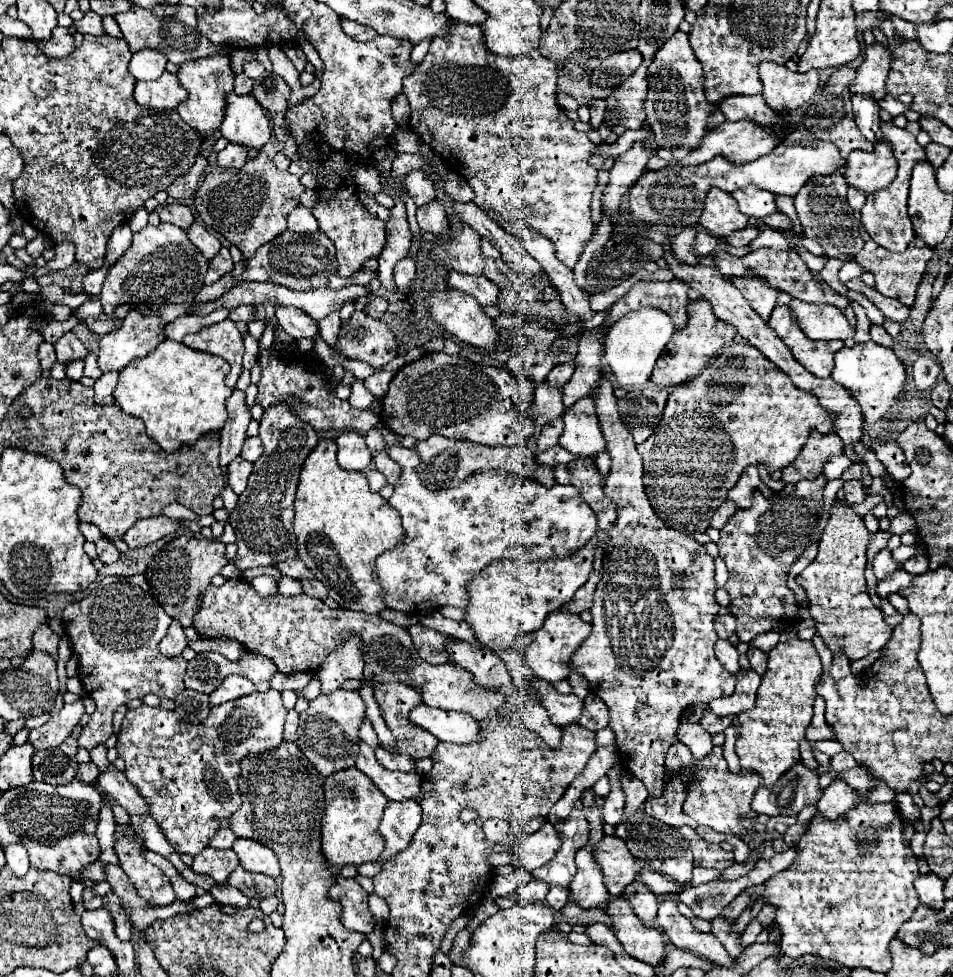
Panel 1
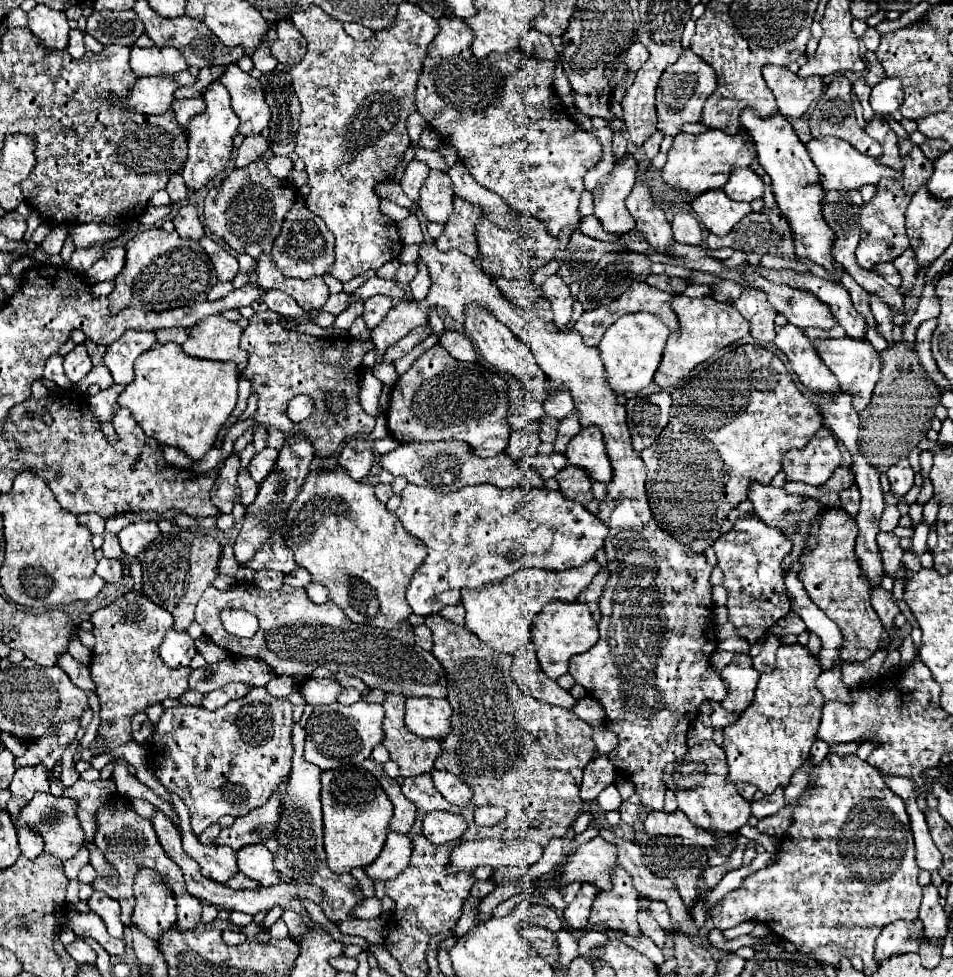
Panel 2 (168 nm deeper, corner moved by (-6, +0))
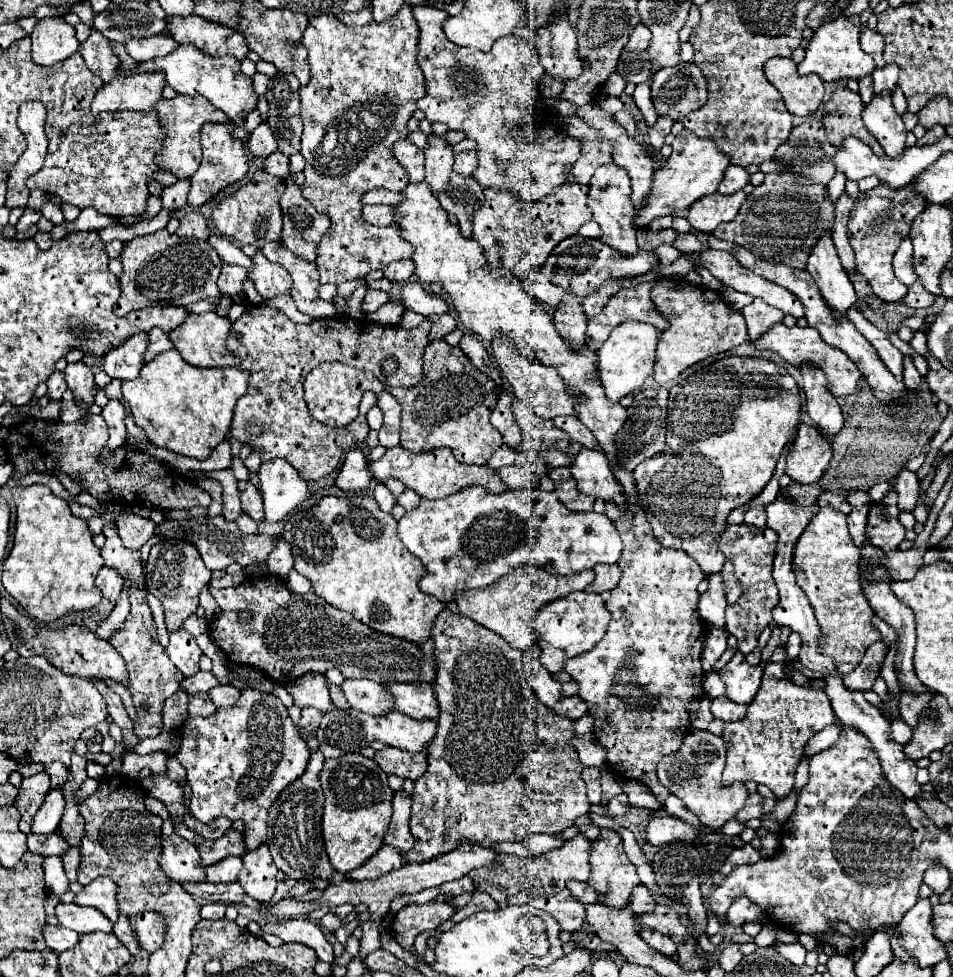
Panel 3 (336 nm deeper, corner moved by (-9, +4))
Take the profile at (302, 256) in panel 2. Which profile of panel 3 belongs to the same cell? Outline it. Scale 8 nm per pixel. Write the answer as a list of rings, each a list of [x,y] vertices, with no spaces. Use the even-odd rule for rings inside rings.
[[[293,174],[285,180],[285,192],[281,196],[283,210],[283,234],[281,242],[297,256],[309,262],[317,260],[317,246],[325,232],[329,232],[329,218],[319,214],[301,194]]]

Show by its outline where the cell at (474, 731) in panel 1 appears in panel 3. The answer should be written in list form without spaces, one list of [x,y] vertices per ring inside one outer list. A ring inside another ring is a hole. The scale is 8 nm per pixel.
[[[391,684],[389,692],[395,694],[395,708],[413,720],[439,718],[439,702],[431,684]]]

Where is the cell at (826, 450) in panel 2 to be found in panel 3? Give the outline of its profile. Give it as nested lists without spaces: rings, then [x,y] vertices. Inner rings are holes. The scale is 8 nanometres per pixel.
[[[801,424],[795,442],[787,450],[785,472],[795,482],[813,484],[821,480],[821,476],[827,472],[831,458],[833,458],[833,450],[829,438],[825,438],[819,432],[819,428]]]

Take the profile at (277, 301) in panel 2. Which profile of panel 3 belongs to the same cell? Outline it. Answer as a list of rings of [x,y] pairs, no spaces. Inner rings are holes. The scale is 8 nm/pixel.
[[[257,252],[253,258],[253,280],[255,280],[255,288],[263,298],[275,298],[275,296],[289,296],[291,294],[291,280],[289,280],[289,272],[279,266],[269,262],[261,252]]]

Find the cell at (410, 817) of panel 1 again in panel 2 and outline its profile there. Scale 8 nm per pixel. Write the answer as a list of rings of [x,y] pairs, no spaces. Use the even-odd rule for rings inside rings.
[[[388,832],[386,844],[384,844],[378,860],[374,860],[374,864],[368,864],[364,868],[364,872],[372,882],[376,882],[376,880],[386,882],[386,880],[398,876],[402,872],[402,868],[408,866],[410,854],[412,854],[410,836],[398,834],[398,832]]]

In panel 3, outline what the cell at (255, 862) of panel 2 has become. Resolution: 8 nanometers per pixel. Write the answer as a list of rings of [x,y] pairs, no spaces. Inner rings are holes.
[[[261,844],[259,848],[245,852],[239,882],[251,898],[259,902],[269,902],[271,896],[275,894],[277,872],[279,870],[271,860],[267,844]]]

